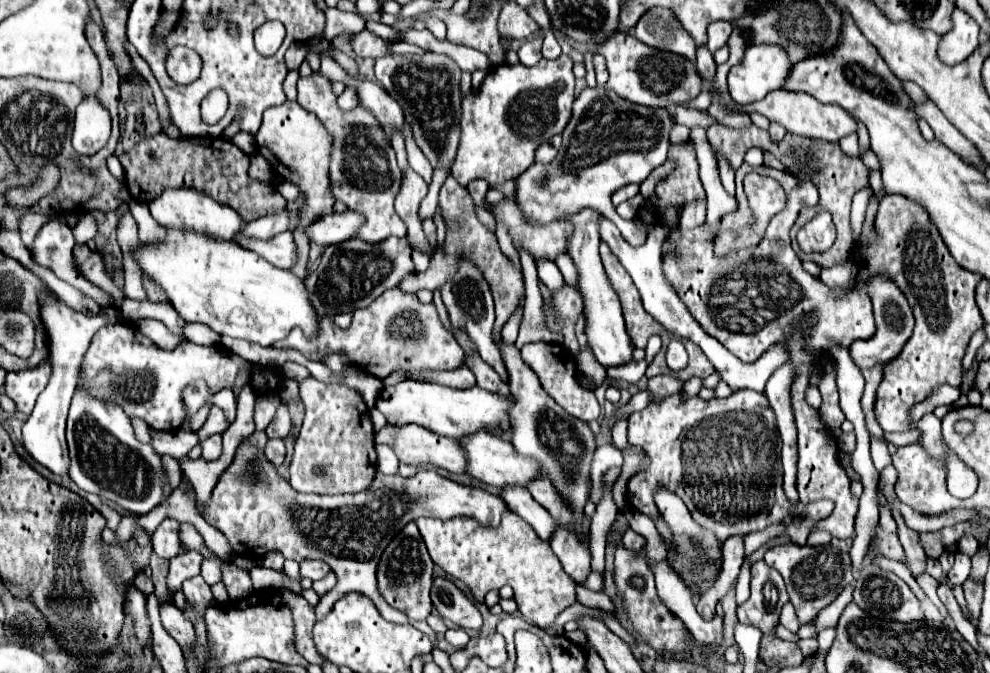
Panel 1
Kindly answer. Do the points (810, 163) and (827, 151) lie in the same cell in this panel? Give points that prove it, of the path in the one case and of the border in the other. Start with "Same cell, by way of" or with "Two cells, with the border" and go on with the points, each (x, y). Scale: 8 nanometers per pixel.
Same cell, by way of (821, 162)

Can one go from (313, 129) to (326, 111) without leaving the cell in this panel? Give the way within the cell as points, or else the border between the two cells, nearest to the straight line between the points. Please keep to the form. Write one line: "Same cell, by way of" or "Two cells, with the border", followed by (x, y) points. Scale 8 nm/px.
Two cells, with the border (297, 101), (306, 111), (317, 115), (317, 118), (327, 129), (327, 132), (332, 136), (332, 150), (329, 162), (330, 189), (336, 201)

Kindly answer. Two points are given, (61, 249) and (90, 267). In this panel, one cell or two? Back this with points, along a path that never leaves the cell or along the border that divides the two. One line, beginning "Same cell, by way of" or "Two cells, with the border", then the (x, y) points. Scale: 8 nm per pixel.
Two cells, with the border (76, 244), (76, 247), (73, 248), (73, 260), (76, 263), (76, 267), (80, 269), (80, 273), (91, 284), (97, 285), (105, 291)

